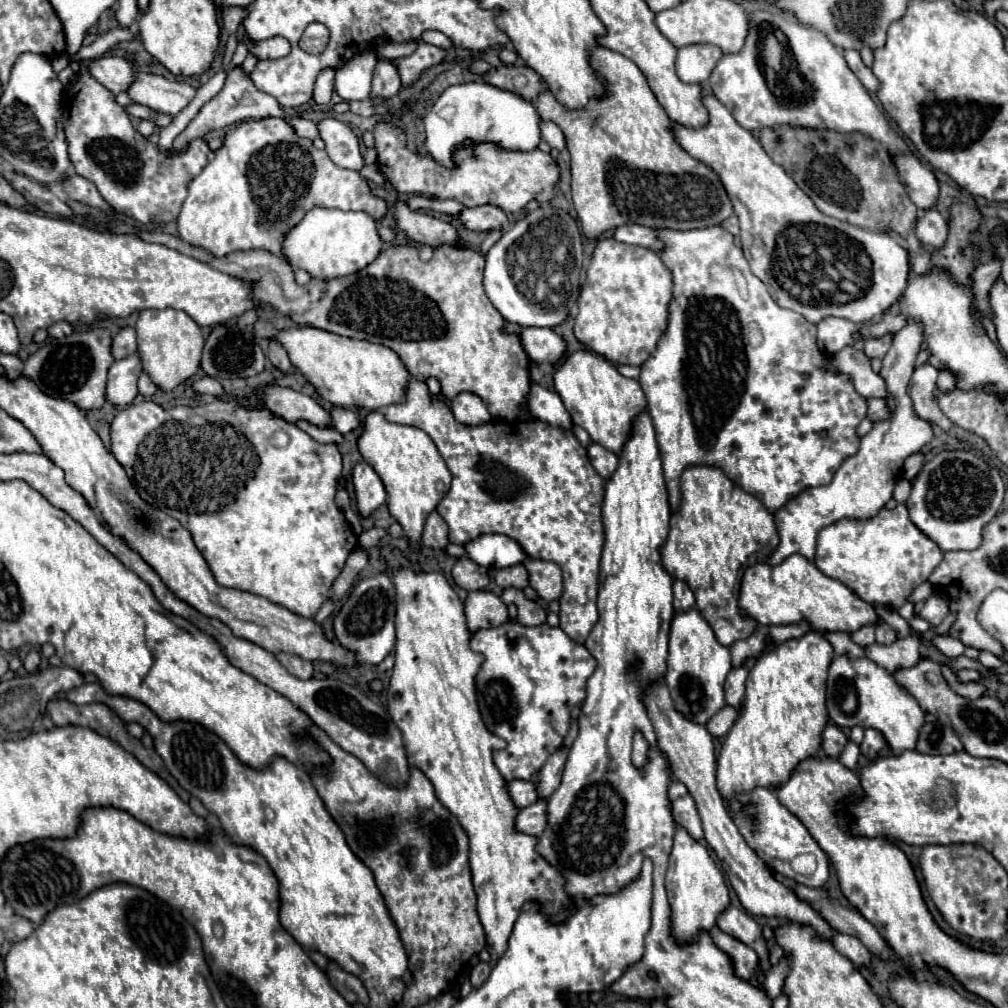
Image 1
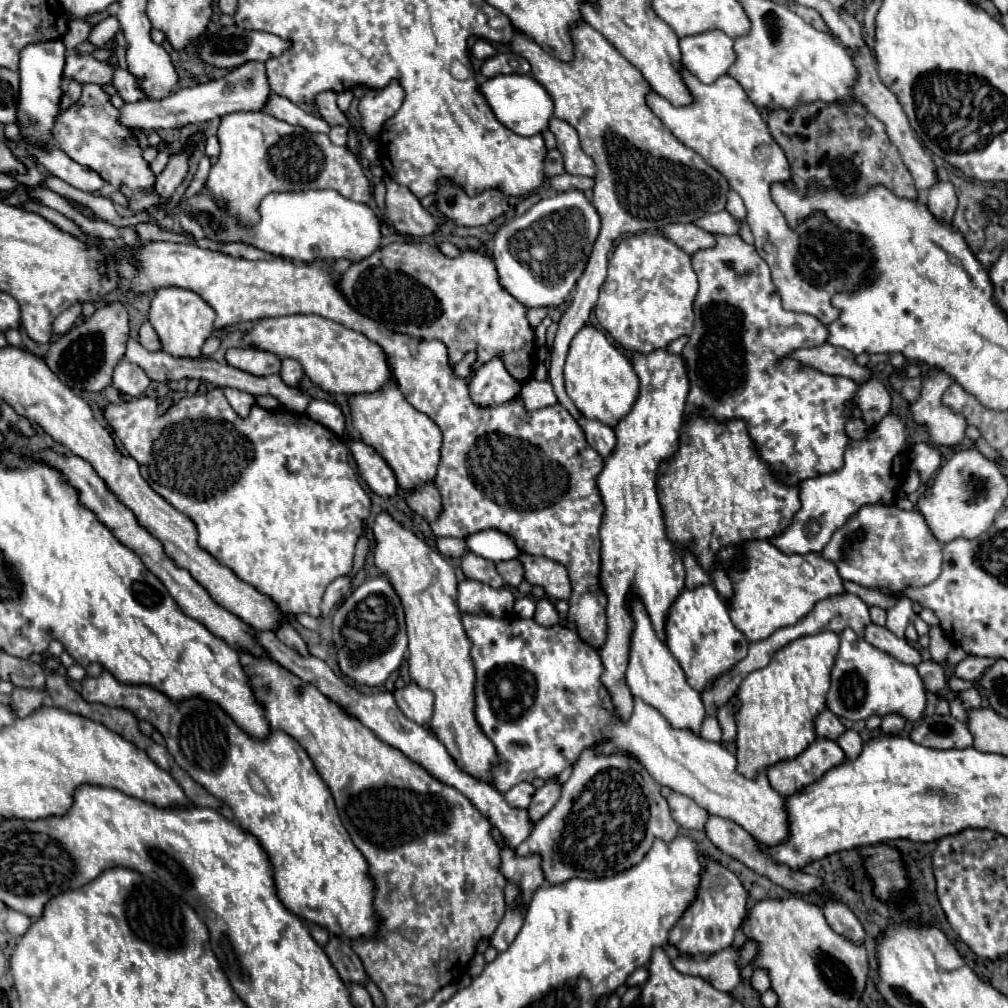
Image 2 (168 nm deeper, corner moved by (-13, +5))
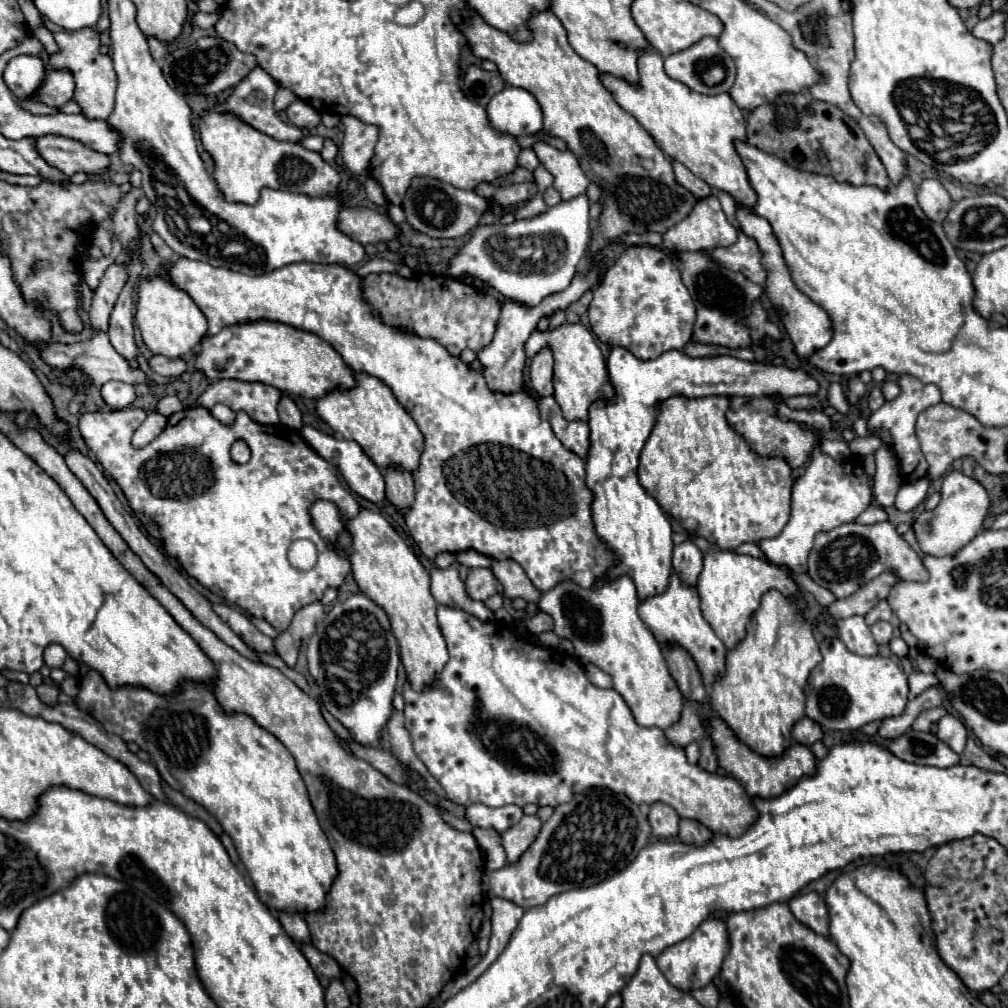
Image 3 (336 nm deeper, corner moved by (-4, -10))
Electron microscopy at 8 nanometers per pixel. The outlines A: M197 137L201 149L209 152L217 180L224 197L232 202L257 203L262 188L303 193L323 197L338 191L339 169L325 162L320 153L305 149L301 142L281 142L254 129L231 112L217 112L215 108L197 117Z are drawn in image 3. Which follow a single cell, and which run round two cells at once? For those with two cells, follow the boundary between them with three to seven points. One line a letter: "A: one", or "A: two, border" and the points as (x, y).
A: one

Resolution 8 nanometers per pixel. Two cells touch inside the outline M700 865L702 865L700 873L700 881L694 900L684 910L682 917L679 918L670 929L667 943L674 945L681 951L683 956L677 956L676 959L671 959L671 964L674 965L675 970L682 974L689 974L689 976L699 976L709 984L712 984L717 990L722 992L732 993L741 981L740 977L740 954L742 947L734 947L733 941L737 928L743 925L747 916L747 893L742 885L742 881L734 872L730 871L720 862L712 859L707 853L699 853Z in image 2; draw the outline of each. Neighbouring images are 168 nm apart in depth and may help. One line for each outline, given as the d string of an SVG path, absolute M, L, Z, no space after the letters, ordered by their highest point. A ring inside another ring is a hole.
M699 853L699 861L702 868L696 896L670 929L667 943L683 955L703 959L733 945L737 928L747 916L747 893L738 876L707 853Z
M730 945L720 952L703 959L691 958L687 955L671 959L675 970L689 976L699 976L717 990L732 993L741 981L740 954L742 947Z

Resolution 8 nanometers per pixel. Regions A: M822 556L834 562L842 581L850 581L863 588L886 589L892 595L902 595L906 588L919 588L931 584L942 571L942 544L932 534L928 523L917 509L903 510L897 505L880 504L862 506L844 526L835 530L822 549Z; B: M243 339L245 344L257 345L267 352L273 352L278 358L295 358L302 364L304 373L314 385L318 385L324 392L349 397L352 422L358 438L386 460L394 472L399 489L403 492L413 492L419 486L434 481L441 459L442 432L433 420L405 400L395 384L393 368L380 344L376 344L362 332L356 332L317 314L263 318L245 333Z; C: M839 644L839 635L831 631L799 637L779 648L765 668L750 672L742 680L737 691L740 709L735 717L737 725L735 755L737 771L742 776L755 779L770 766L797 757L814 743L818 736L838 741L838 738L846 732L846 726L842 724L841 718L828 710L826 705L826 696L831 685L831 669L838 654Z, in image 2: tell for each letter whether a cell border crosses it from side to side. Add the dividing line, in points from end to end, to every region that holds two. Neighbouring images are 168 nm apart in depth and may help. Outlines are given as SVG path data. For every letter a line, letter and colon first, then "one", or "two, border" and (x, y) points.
A: one
B: two, border (394, 383), (391, 382), (379, 391), (372, 393), (348, 396)
C: two, border (826, 709), (814, 720), (815, 734), (817, 736)

